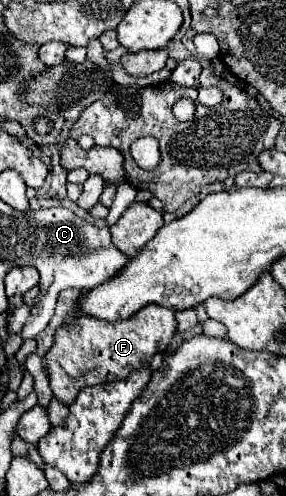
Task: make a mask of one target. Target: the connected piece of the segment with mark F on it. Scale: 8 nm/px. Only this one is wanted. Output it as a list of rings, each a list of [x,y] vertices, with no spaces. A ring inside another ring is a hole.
[[[146,306],[144,310],[136,312],[128,320],[118,322],[104,322],[90,316],[74,316],[70,324],[62,326],[56,332],[54,346],[46,354],[48,358],[48,372],[50,372],[50,386],[54,396],[62,404],[72,404],[76,400],[80,388],[96,386],[112,380],[128,378],[130,372],[136,372],[152,360],[154,354],[164,352],[176,334],[176,318],[170,308],[164,306]],[[70,326],[78,326],[70,330]]]

